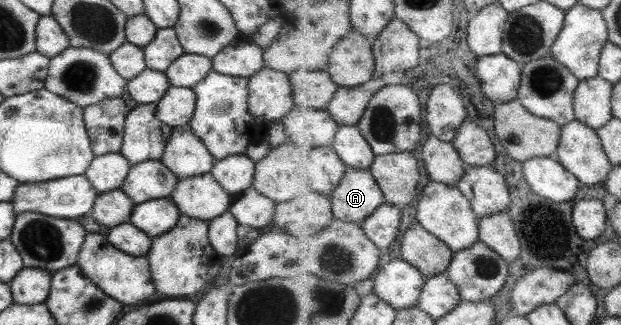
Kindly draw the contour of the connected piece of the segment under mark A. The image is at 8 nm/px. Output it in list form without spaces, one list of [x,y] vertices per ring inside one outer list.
[[[347,166],[341,183],[331,192],[333,216],[361,225],[385,203],[385,194],[369,168]]]

